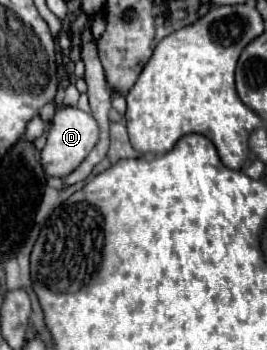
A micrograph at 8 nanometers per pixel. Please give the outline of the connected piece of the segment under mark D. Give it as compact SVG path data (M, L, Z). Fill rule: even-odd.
M65 106L63 110L55 112L53 126L51 126L49 134L47 134L47 144L45 144L43 152L41 152L41 166L49 176L65 178L67 174L71 174L87 158L87 154L95 148L97 142L99 142L97 120L91 114L87 114L87 112L79 110L79 108Z

